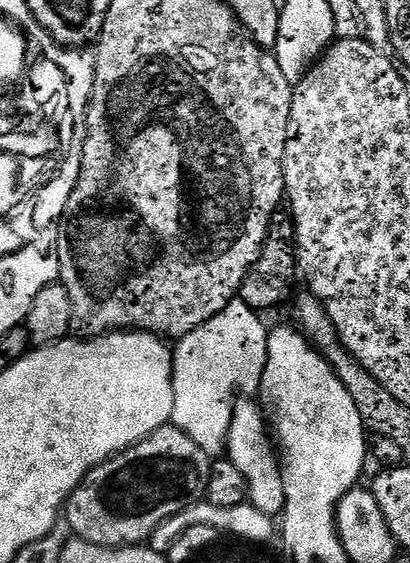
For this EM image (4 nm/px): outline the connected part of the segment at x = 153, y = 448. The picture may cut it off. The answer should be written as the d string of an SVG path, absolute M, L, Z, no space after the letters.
M173 424L158 426L152 434L120 454L105 459L84 476L65 503L65 522L67 518L74 537L84 538L86 542L98 546L137 546L146 543L158 526L169 520L169 516L204 497L208 473L207 455L184 430L177 429Z

